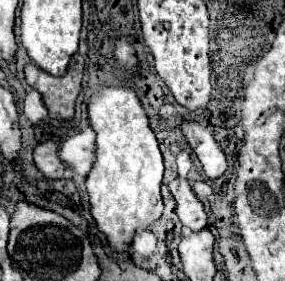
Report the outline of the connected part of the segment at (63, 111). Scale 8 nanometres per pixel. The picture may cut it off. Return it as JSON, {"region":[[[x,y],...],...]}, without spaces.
{"region":[[[79,53],[73,55],[65,75],[61,77],[49,75],[33,63],[25,65],[25,81],[41,93],[49,109],[49,115],[59,121],[73,117],[75,99],[81,91],[81,79],[83,79],[83,57]]]}

